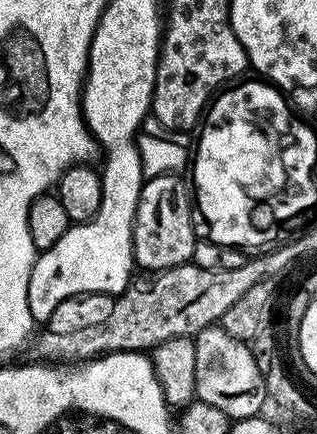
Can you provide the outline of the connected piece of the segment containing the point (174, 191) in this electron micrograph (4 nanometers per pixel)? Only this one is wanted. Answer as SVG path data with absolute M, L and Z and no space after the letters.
M180 174L154 175L141 186L133 226L133 261L142 272L156 273L192 260L199 236L193 230L190 188Z

